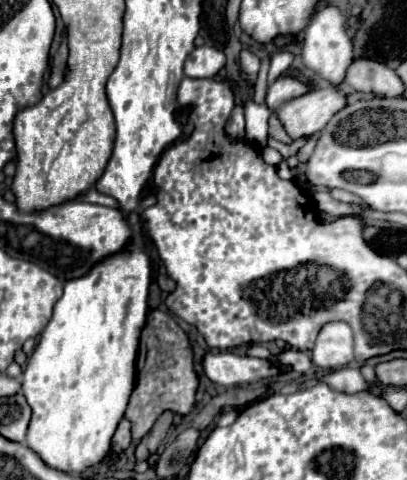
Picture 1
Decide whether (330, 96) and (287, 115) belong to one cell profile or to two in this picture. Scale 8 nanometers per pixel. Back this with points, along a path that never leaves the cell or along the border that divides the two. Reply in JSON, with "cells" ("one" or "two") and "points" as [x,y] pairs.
{"cells":"one","points":[[308,102]]}

